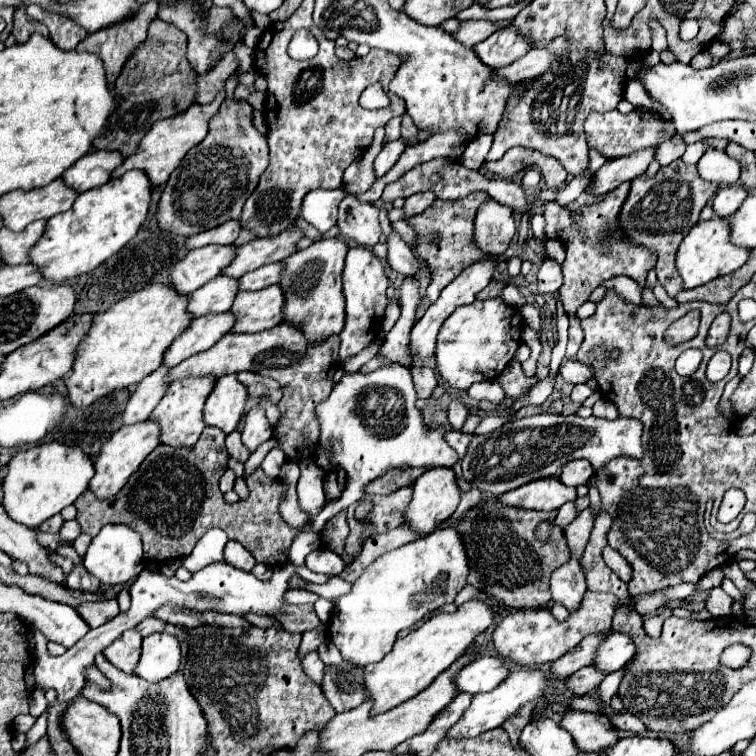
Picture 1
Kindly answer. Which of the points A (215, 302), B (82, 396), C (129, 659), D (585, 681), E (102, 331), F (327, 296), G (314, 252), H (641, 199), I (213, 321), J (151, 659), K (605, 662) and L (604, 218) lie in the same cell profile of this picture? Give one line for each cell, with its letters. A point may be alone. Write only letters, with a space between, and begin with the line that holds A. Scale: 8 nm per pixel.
A
B E
C
D
F G
H
I
J
K
L

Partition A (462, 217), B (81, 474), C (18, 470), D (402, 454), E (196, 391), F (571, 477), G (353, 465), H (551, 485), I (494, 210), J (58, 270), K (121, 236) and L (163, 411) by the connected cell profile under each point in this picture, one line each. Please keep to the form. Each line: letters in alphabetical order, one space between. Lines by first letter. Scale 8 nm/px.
A
B C
D G
E L
F
H
I
J K

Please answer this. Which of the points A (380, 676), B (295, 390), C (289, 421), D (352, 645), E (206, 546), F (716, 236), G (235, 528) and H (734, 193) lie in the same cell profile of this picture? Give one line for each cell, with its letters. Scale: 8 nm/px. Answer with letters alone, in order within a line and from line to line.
A
B C
D
E
F
G
H

